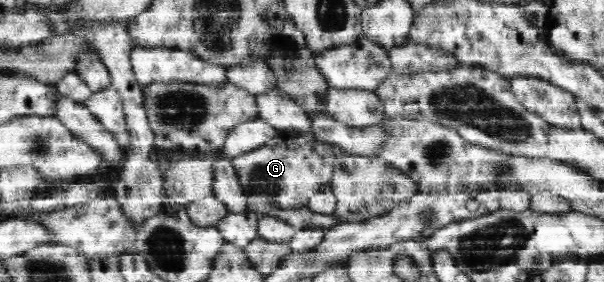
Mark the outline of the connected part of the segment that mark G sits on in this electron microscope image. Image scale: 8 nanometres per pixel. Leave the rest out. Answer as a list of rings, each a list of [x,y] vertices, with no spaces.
[[[283,131],[257,150],[251,150],[236,156],[232,161],[236,166],[237,173],[239,173],[240,185],[244,187],[244,193],[248,194],[246,210],[264,216],[267,215],[267,210],[271,207],[284,208],[285,210],[287,208],[293,210],[295,208],[308,208],[309,198],[315,192],[329,187],[335,169],[335,156],[331,152],[332,148],[328,146],[328,143],[317,140],[311,131],[307,134]]]

